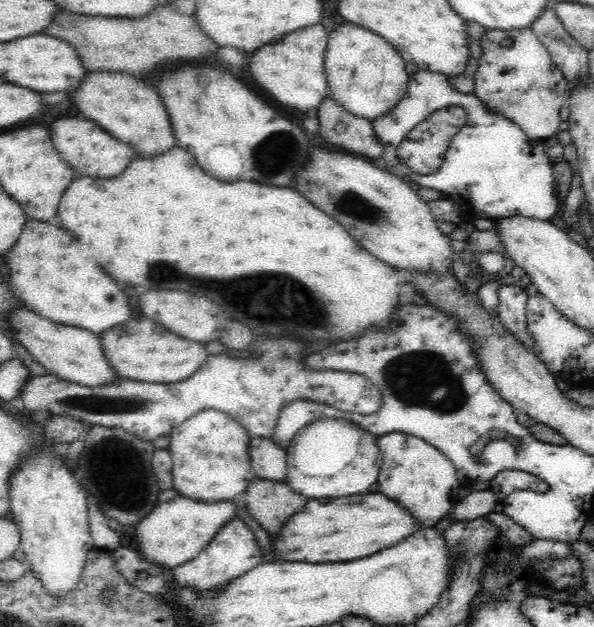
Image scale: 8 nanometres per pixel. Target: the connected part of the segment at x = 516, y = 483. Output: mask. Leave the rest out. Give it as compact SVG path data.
M503 469L491 479L489 489L497 494L499 501L503 501L510 493L519 489L546 492L548 483L545 483L543 478L520 469Z

